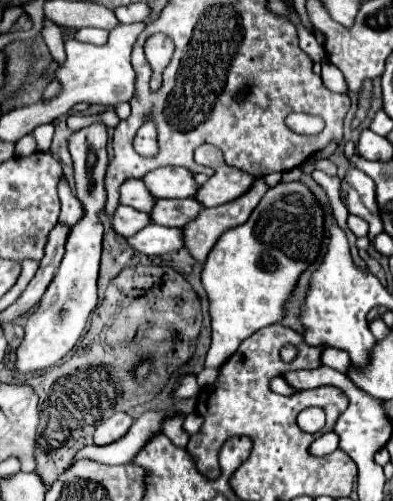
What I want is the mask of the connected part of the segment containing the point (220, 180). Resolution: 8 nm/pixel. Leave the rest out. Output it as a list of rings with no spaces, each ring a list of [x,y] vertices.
[[[211,159],[210,164],[214,166],[215,173],[208,183],[198,189],[196,195],[204,207],[218,207],[234,201],[242,197],[256,181],[254,175],[228,167],[223,159]]]

